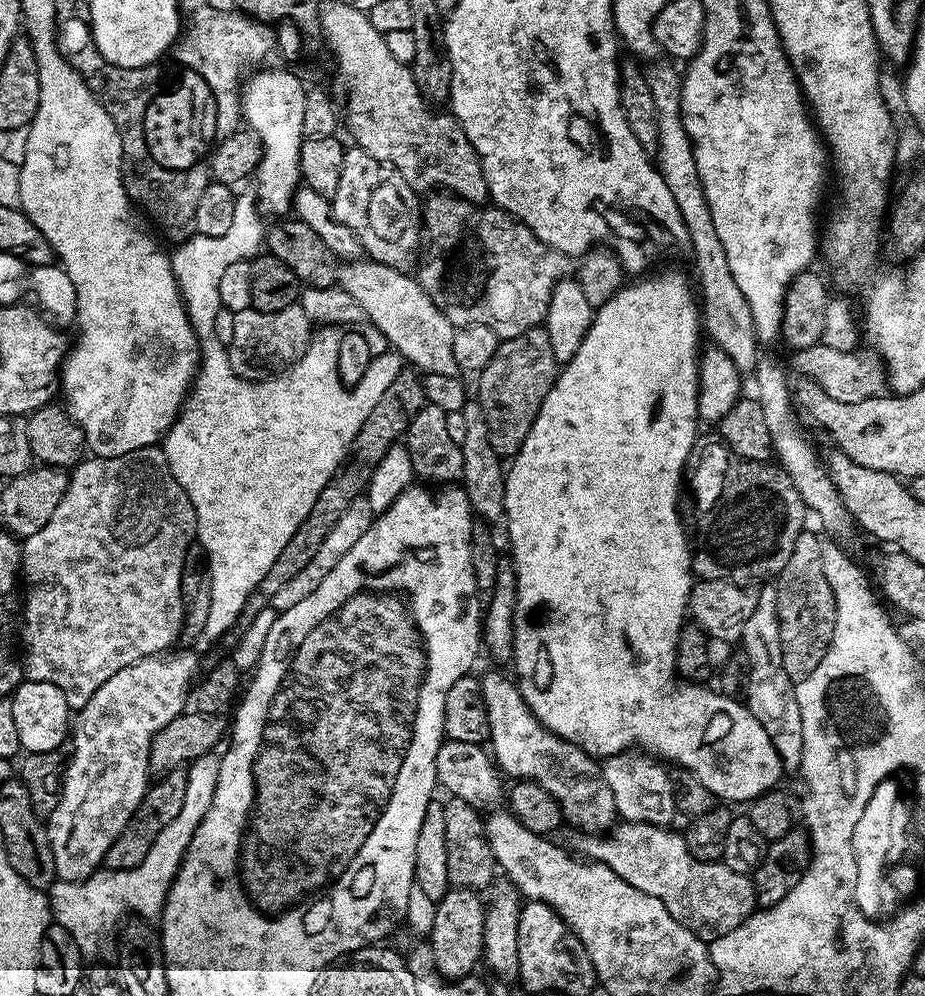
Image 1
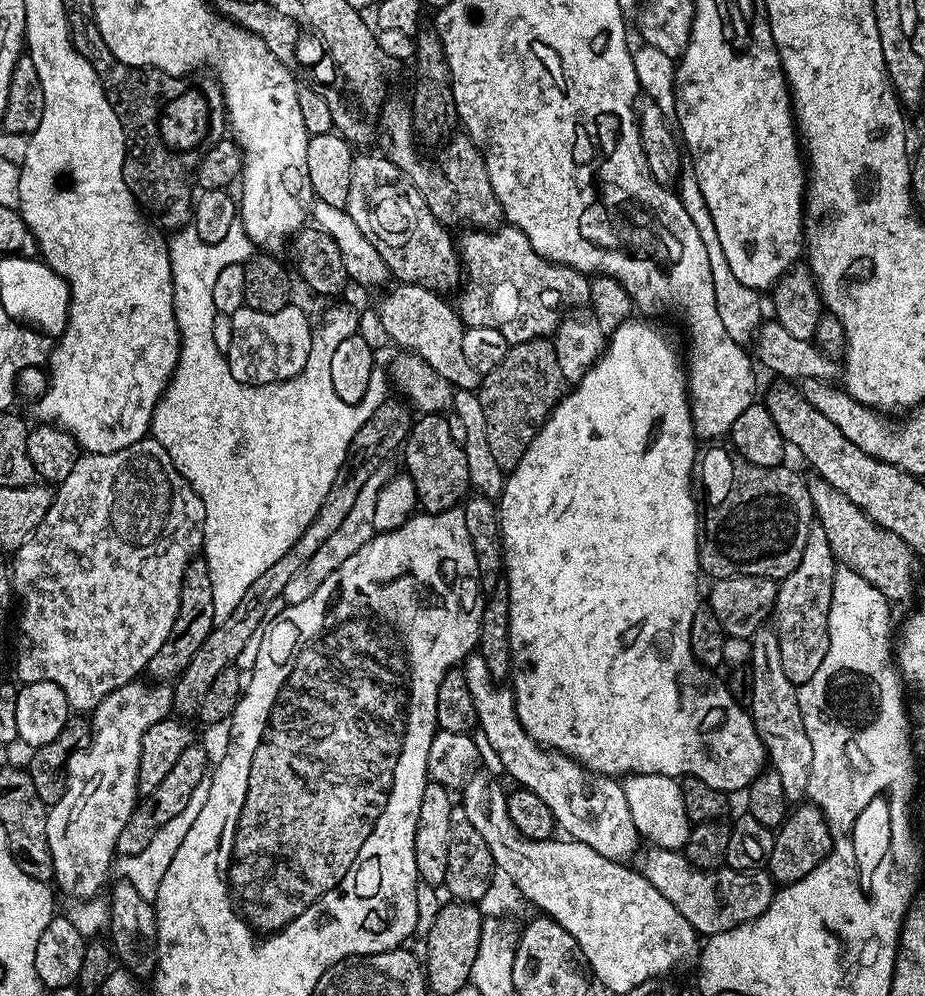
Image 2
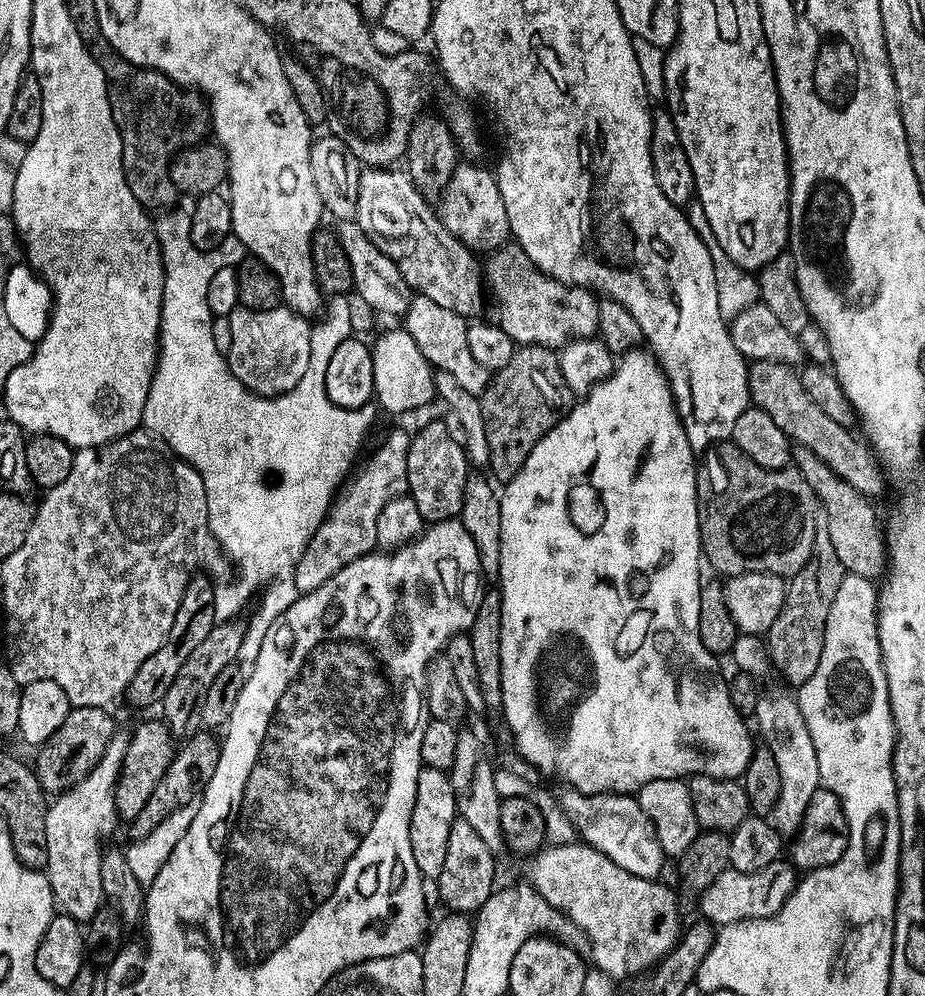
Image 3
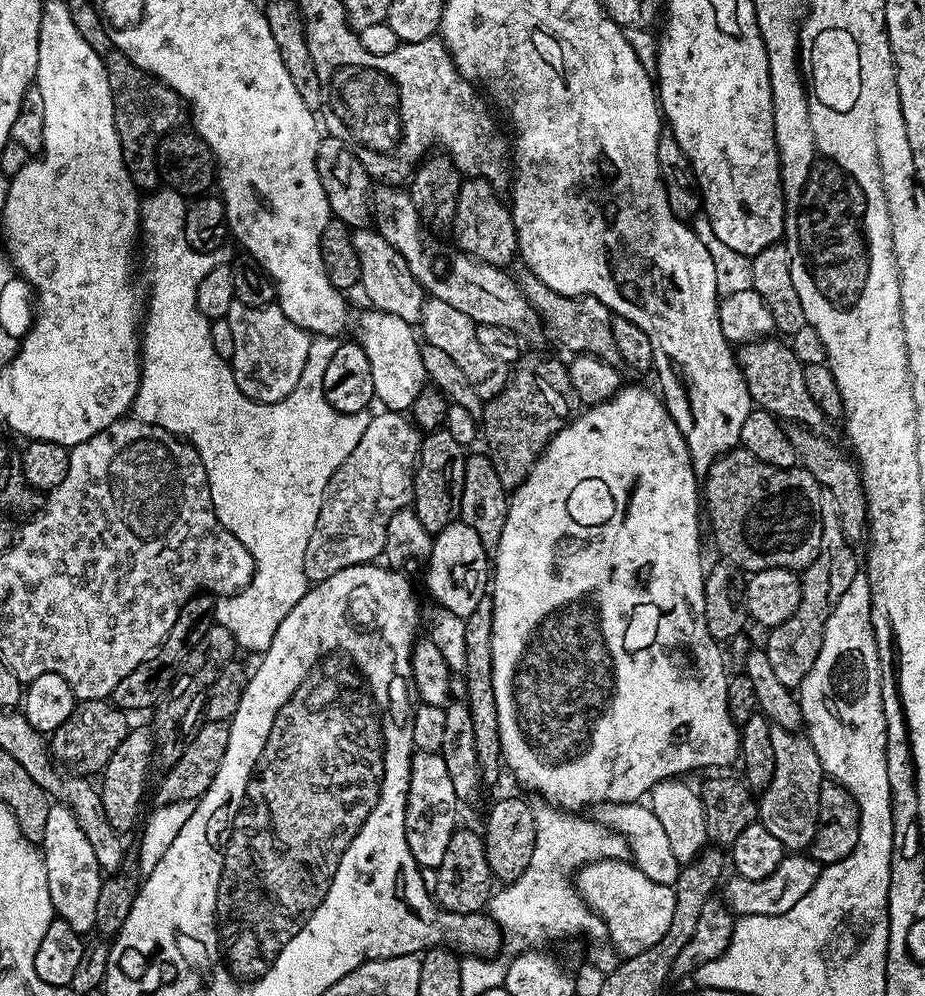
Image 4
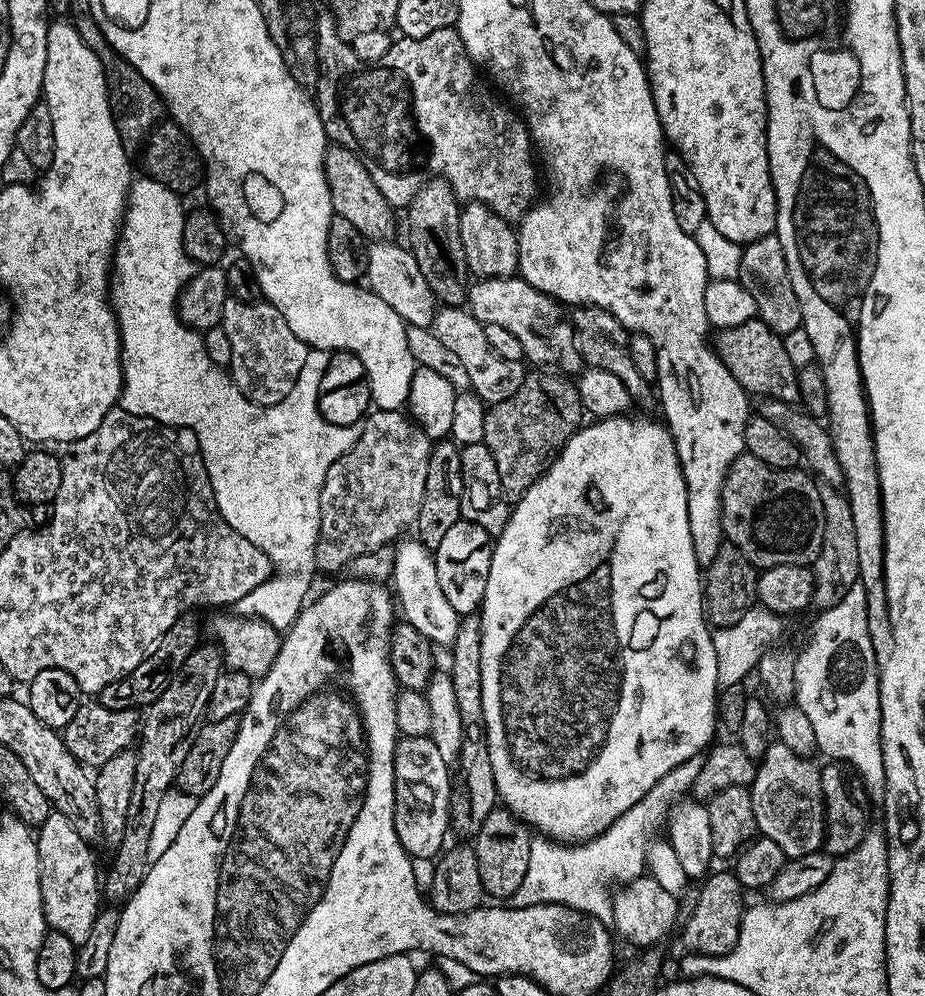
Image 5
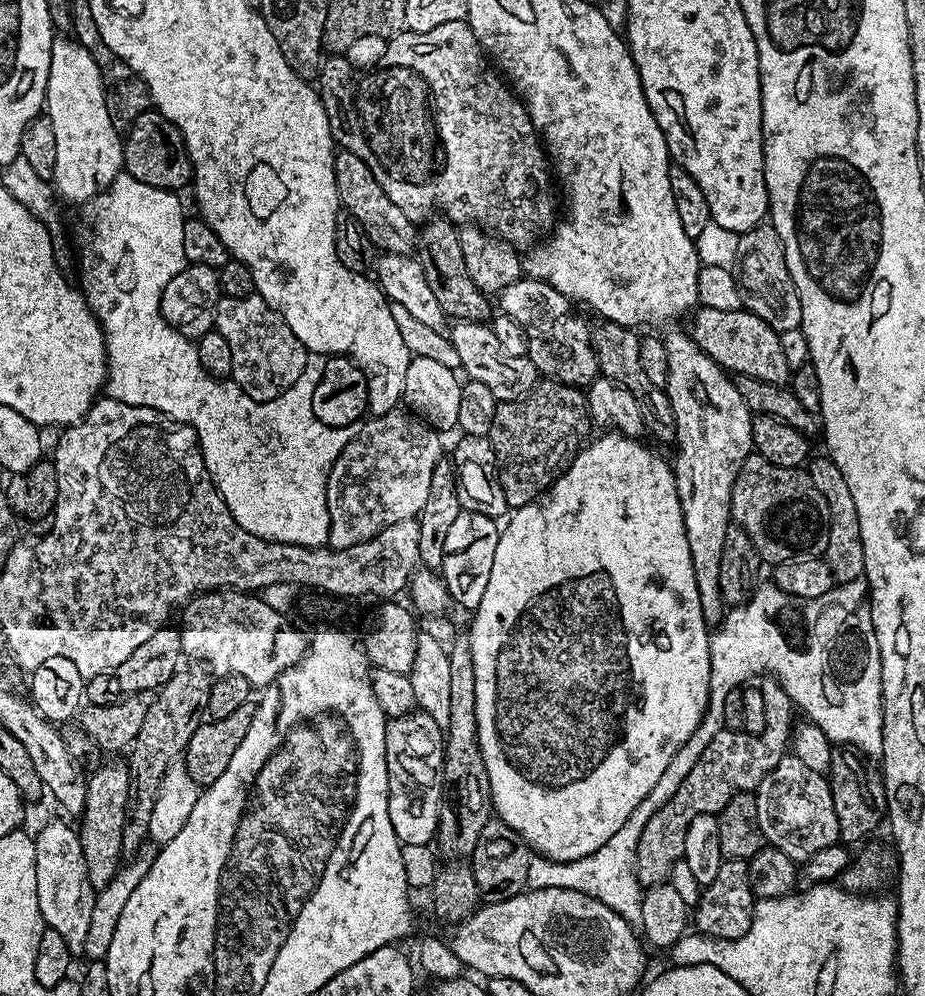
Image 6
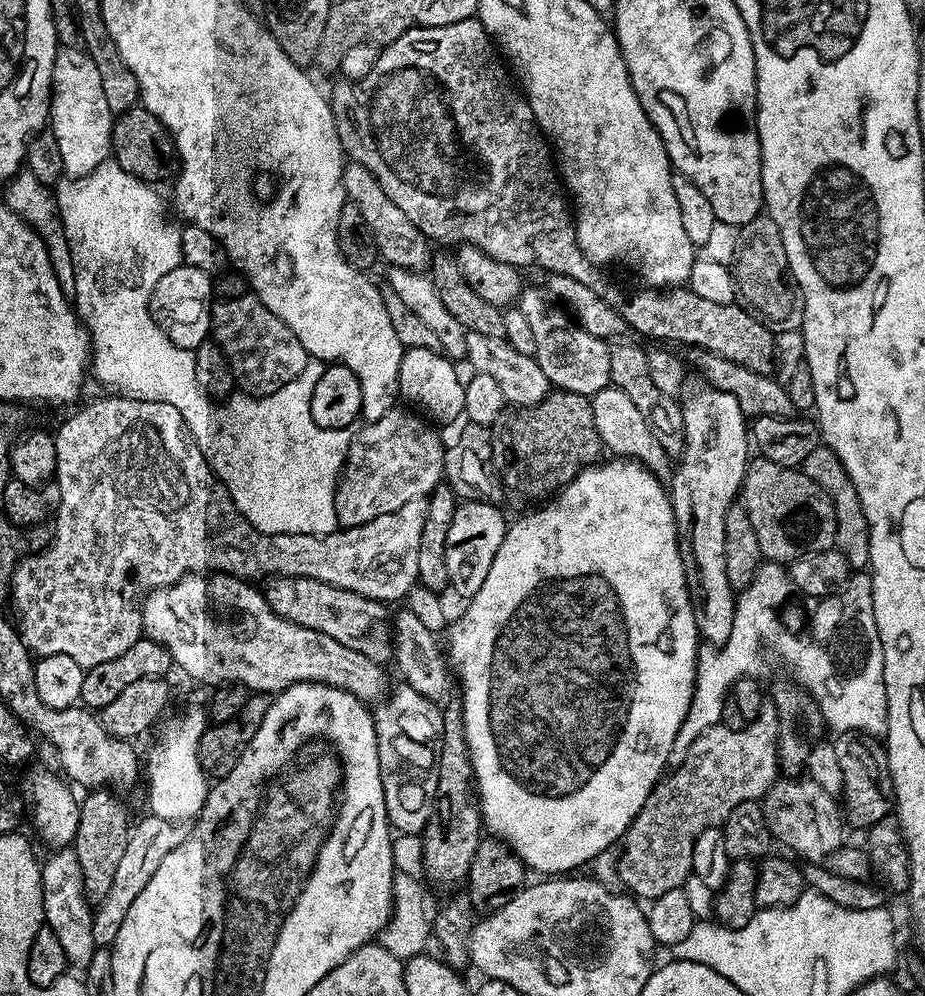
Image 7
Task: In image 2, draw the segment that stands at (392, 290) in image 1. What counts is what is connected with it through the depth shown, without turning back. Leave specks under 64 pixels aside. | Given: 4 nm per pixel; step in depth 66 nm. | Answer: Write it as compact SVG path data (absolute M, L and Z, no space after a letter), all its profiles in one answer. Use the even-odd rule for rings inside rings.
M417 284L395 285L397 288L378 304L382 323L386 326L386 334L389 335L393 345L401 344L401 349L411 350L421 356L442 378L446 378L452 384L453 389L470 388L479 389L482 379L481 373L465 357L462 350L463 334L466 325L460 319L459 311L447 304L441 293L423 288Z

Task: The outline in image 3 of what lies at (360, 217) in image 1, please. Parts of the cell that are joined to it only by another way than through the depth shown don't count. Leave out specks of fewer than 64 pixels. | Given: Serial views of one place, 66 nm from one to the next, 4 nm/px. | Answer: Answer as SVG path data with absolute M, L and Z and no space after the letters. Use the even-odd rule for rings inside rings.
M365 167L358 182L358 210L355 221L365 234L402 270L413 293L438 302L446 310L465 318L476 318L484 308L486 284L477 253L454 238L440 221L429 201L416 188L407 171Z

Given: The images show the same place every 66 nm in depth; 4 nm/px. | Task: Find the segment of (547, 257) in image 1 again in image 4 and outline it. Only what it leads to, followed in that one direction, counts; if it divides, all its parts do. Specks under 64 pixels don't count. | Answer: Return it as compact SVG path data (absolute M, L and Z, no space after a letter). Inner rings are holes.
M525 271L523 275L524 277L519 277L519 286L524 291L524 297L532 304L532 309L544 321L547 335L551 339L553 336L562 347L569 348L569 353L597 356L608 364L620 364L618 346L614 346L614 316L605 304L593 296L563 296L550 290L550 286L543 284L532 272Z

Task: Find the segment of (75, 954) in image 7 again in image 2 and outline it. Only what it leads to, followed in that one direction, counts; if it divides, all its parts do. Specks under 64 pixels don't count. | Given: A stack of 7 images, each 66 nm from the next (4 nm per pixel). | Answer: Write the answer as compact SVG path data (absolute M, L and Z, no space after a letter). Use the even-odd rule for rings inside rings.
M140 683L118 686L91 713L90 739L83 750L69 759L62 798L48 809L46 838L50 842L50 858L54 858L54 884L76 902L99 897L96 895L112 860L114 864L118 834L122 834L122 826L126 826L138 803L138 762L144 732L154 722L169 719L174 708L173 689L167 683Z

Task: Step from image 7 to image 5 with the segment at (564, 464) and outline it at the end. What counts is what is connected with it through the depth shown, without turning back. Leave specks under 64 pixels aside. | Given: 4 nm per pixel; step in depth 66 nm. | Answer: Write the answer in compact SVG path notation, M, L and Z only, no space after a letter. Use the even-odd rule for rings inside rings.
M532 370L525 375L518 394L510 394L506 402L488 408L484 444L494 454L498 466L498 482L505 497L519 498L539 476L546 465L564 447L586 420L575 383L556 370Z

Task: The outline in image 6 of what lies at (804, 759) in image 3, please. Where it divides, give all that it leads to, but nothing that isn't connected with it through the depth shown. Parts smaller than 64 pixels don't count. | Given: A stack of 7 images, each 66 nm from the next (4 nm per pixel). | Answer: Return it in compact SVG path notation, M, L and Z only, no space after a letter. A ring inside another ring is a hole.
M785 754L781 761L761 780L754 795L758 802L758 826L762 826L765 841L782 850L797 862L809 860L818 850L840 840L838 814L834 814L832 785L825 773L810 770L793 754Z

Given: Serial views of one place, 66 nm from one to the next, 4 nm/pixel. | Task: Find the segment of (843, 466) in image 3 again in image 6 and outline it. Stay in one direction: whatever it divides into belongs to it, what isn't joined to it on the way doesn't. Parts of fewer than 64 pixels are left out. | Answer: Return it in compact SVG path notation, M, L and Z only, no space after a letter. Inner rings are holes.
M697 307L691 313L690 335L694 343L725 372L736 376L749 376L758 382L787 385L790 369L782 354L780 333L774 331L762 318L747 310L726 312L713 308Z

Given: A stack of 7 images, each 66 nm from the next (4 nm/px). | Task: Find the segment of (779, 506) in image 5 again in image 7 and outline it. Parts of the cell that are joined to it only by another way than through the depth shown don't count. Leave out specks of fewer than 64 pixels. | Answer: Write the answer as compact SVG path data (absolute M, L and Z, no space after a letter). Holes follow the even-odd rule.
M763 458L749 459L748 469L744 475L742 503L750 523L754 525L754 534L758 534L760 555L765 561L772 561L783 566L791 565L793 560L806 554L818 554L833 547L836 542L836 509L828 497L829 493L812 481L800 468L778 466Z

